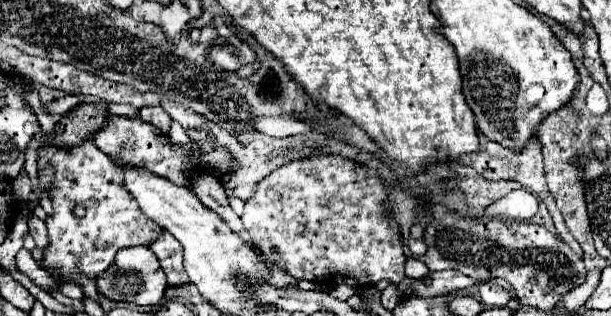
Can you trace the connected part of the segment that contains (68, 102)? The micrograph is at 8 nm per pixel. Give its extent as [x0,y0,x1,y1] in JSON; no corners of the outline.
[45,94,83,115]

